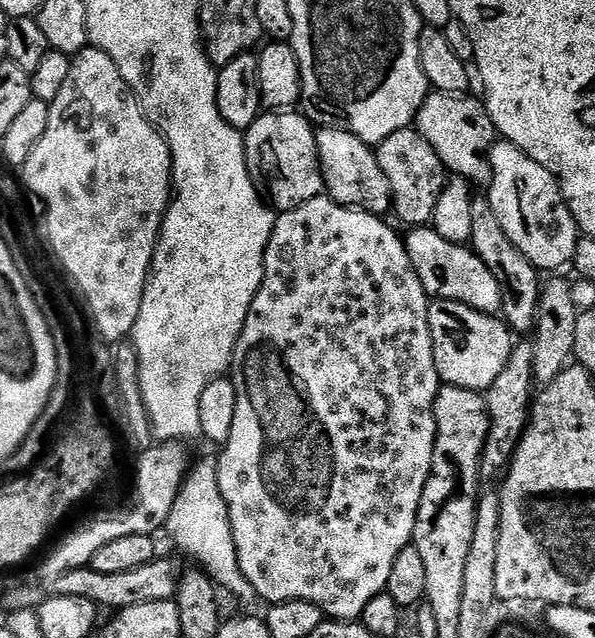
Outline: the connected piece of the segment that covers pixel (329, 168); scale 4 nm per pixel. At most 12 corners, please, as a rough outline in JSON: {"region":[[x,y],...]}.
{"region":[[316,130],[325,191],[343,207],[392,210],[378,154],[351,130]]}

